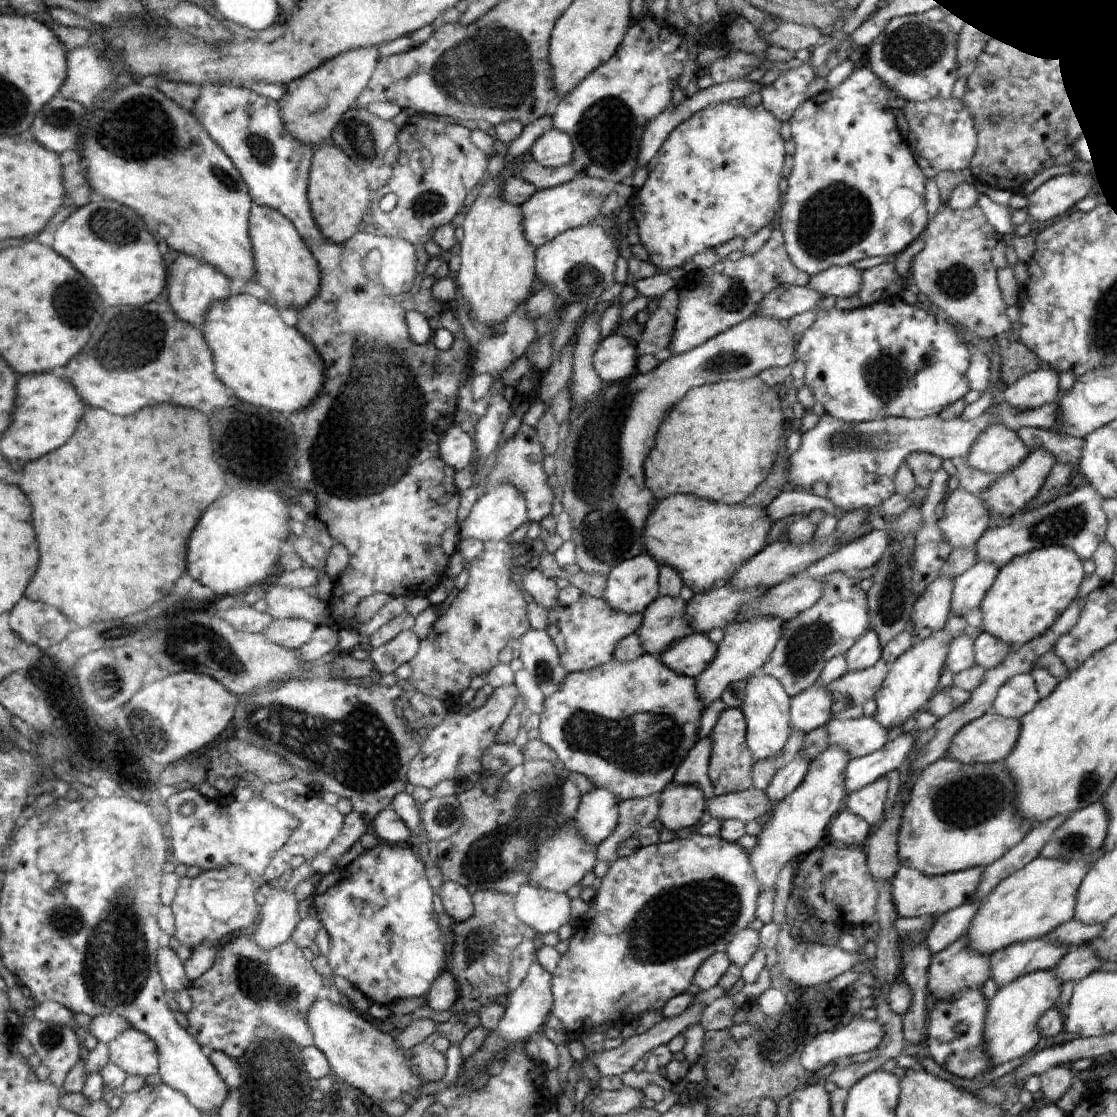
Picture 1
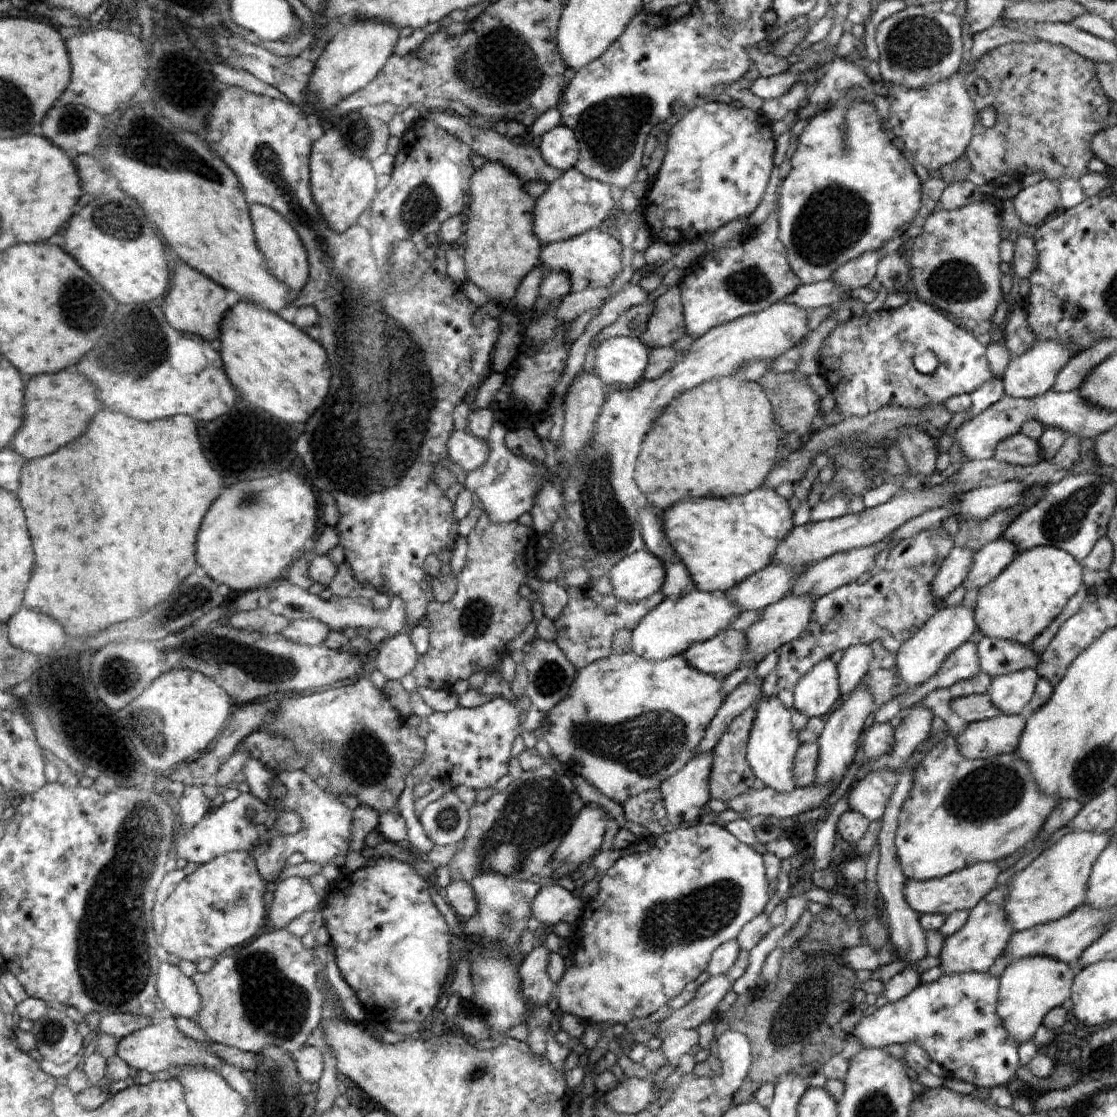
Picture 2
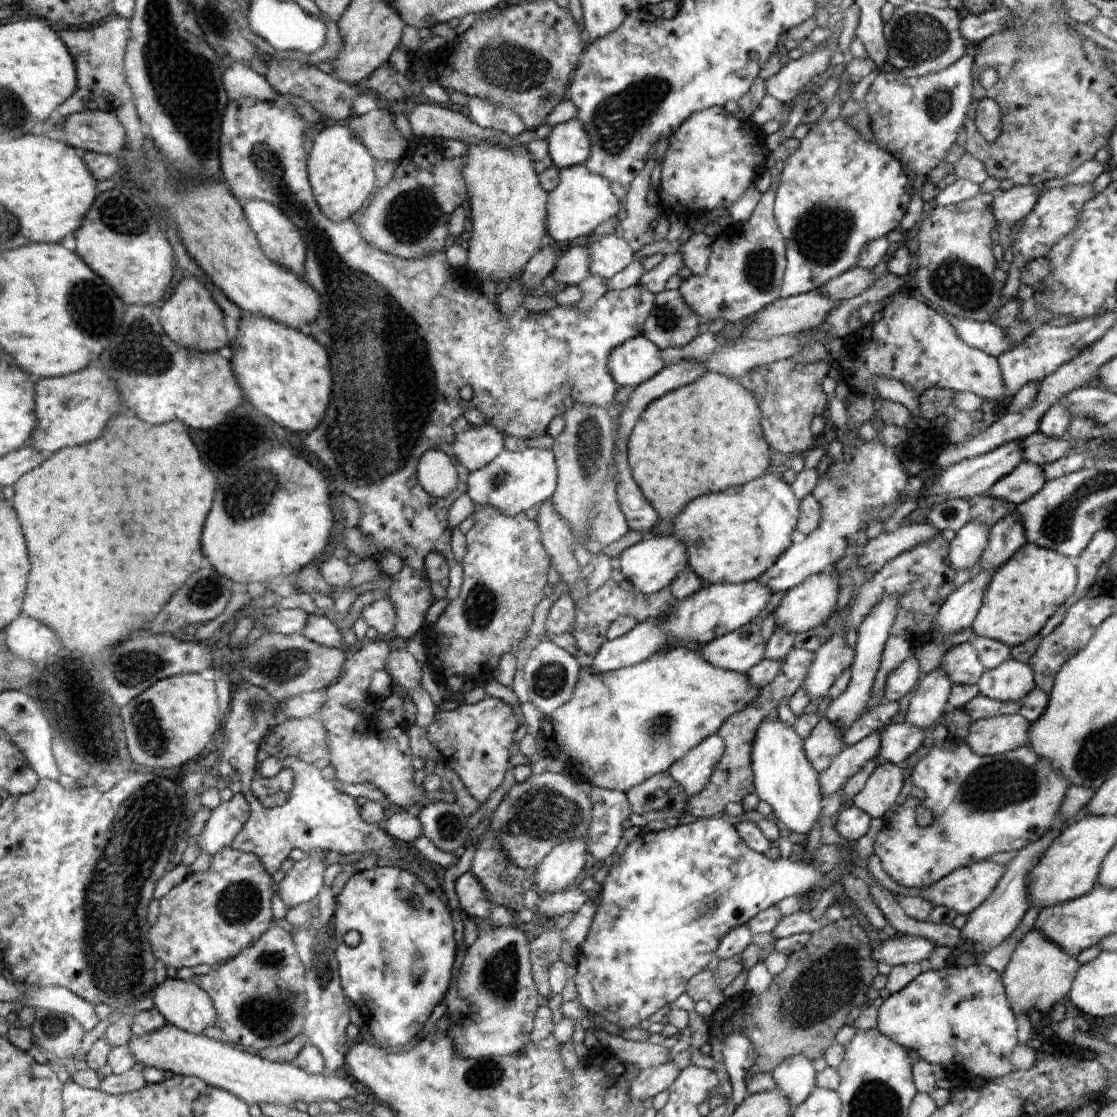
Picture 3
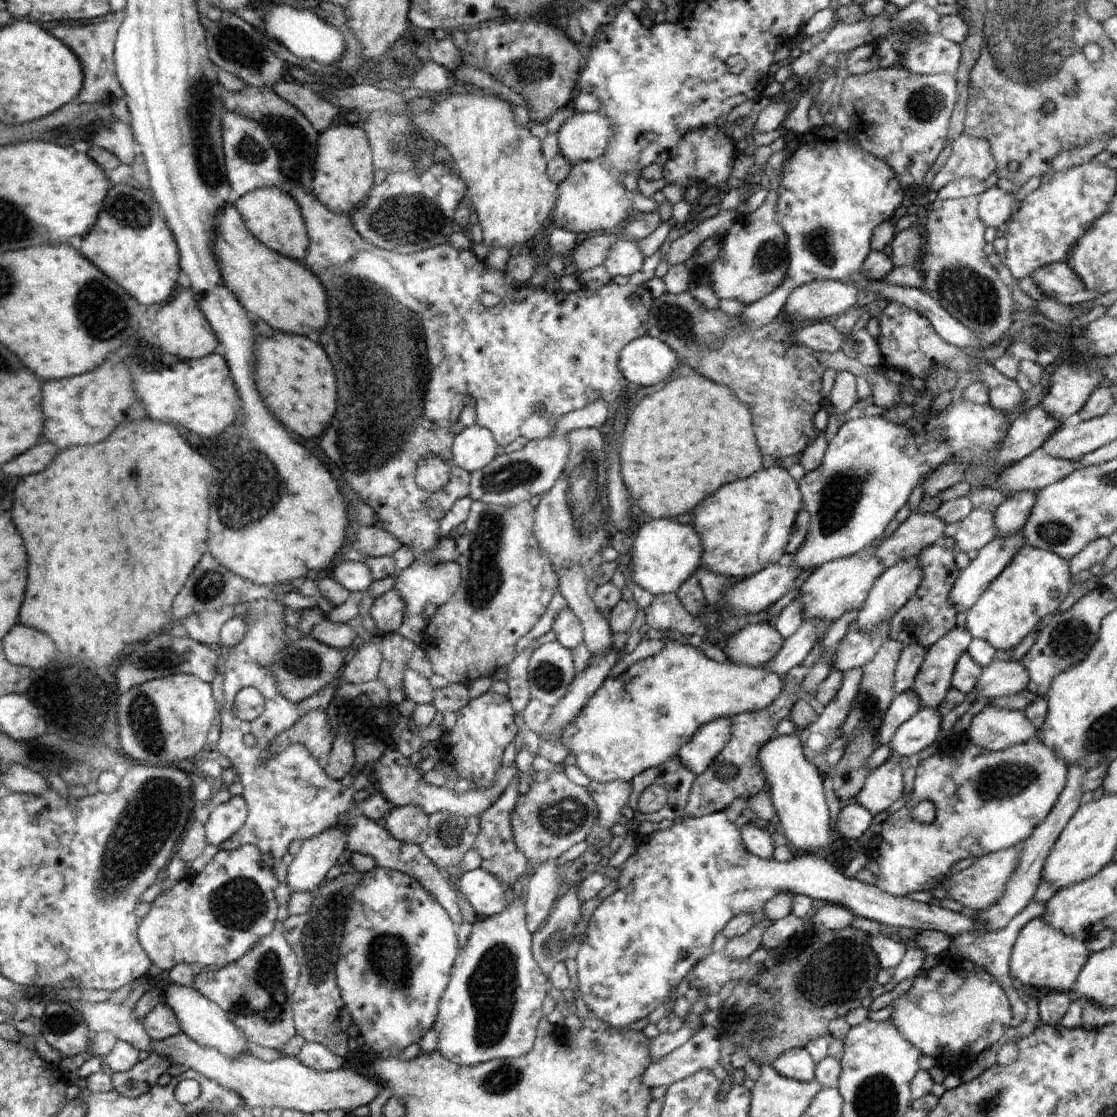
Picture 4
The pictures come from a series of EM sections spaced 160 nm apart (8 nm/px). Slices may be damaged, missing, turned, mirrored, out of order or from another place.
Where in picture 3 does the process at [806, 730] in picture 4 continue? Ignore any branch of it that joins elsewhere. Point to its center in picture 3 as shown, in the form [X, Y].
[825, 743]

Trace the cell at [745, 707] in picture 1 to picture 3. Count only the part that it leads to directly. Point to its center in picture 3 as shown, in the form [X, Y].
[784, 779]

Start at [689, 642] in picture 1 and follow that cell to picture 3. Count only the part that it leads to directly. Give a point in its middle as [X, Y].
[738, 651]

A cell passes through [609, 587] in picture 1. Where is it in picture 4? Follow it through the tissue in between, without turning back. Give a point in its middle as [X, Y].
[664, 555]

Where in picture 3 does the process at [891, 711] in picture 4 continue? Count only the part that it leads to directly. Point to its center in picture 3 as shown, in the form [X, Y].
[852, 758]

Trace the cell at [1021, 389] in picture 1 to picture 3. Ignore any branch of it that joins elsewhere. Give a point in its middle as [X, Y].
[1046, 348]

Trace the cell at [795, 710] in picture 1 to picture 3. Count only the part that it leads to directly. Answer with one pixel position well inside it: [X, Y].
[830, 660]

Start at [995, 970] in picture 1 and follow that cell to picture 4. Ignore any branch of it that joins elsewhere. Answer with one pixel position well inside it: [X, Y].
[1109, 901]

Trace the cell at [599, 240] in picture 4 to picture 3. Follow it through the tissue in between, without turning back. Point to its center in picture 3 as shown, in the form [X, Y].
[572, 268]

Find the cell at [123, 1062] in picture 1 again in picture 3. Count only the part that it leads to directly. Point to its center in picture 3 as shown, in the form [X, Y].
[255, 1081]

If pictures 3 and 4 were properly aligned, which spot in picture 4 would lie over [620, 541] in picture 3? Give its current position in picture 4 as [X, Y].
[620, 541]

